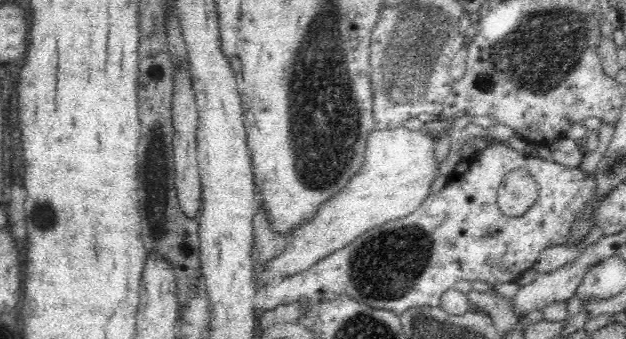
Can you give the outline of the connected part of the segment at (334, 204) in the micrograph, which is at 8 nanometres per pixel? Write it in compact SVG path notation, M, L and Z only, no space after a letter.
M405 126L374 129L367 139L367 155L361 169L351 177L349 185L325 201L311 221L301 223L287 236L287 249L267 261L265 269L254 275L254 281L265 285L305 271L330 253L350 245L366 231L413 213L427 199L431 183L438 175L435 140L431 133Z

